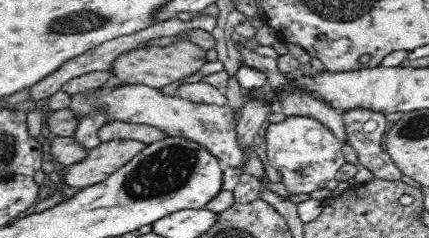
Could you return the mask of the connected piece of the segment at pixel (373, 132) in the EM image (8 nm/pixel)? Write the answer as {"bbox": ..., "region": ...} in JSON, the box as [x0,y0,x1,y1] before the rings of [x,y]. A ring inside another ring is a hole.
{"bbox":[341,106,402,181],"region":[[[353,106],[341,112],[348,141],[357,152],[357,164],[373,174],[374,179],[402,181],[402,172],[382,151],[386,115],[368,107]]]}

